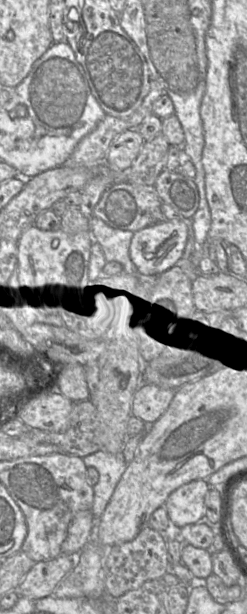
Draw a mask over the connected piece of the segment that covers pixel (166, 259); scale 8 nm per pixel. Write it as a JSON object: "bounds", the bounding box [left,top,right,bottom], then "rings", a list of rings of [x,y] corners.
{"bounds":[130,220,188,276],"rings":[[[165,220],[134,233],[130,259],[144,276],[156,276],[175,266],[188,239],[188,222]]]}

